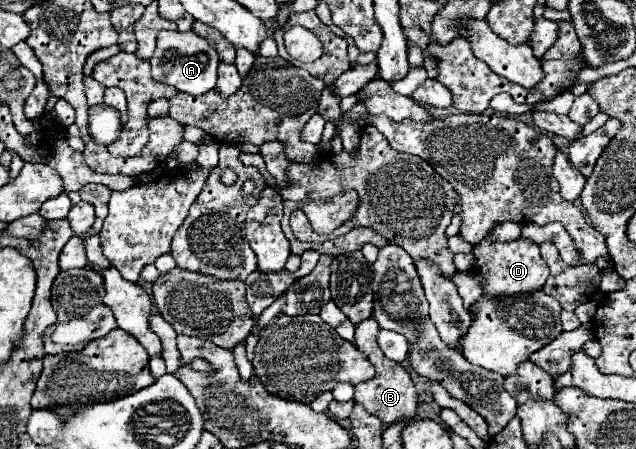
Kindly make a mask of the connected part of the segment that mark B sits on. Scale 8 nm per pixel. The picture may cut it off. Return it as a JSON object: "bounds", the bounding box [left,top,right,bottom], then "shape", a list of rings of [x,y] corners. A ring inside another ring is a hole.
{"bounds":[354,319,418,429],"shape":[[[368,319],[364,323],[360,323],[356,327],[356,337],[354,337],[354,345],[356,349],[360,349],[366,359],[374,365],[376,375],[370,381],[364,381],[360,385],[356,385],[356,395],[354,401],[364,405],[364,409],[368,409],[372,415],[376,415],[382,421],[382,429],[390,427],[392,423],[398,421],[410,421],[416,417],[416,405],[418,405],[418,395],[414,389],[414,383],[410,379],[410,375],[406,373],[406,369],[400,363],[392,363],[378,347],[376,343],[376,335],[378,335],[380,327],[376,323],[376,319]]]}

